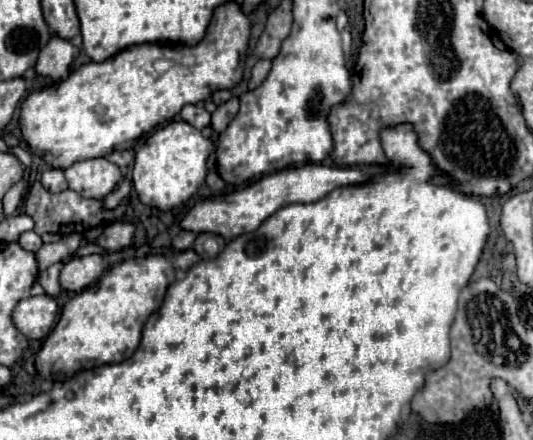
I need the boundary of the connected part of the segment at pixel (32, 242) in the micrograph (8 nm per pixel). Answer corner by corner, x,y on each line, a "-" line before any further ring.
23,232
21,238
19,238
19,244
21,244
25,250
29,250
29,252
37,252
43,242
41,242
39,234
35,234
35,232

